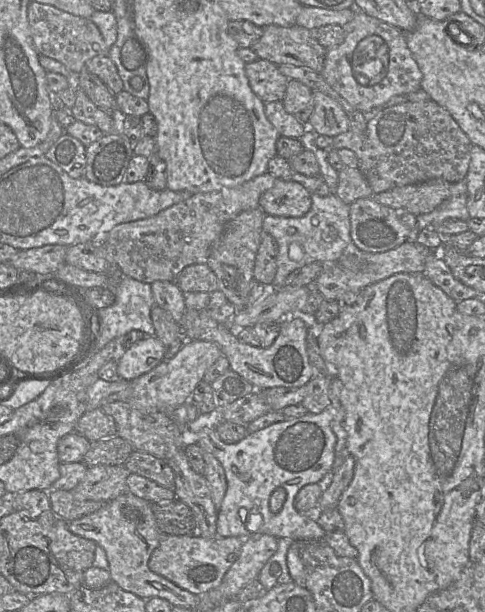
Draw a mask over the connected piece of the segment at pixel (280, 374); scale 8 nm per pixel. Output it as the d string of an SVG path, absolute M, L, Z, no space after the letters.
M186 309L179 323L185 340L204 340L216 343L228 359L230 370L236 372L255 389L274 387L301 387L315 375L307 353L308 328L300 318L287 318L280 322L280 332L267 348L254 347L241 342L228 324L220 324L204 310Z

